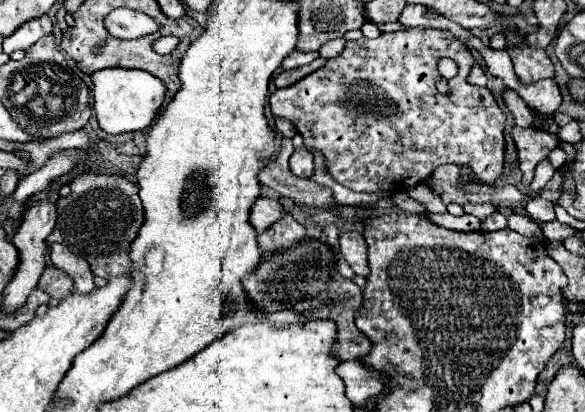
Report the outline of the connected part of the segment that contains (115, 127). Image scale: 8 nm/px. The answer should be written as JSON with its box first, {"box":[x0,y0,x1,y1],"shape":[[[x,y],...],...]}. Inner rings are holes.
{"box":[92,69,166,133],"shape":[[[102,69],[92,73],[92,95],[94,95],[94,111],[98,117],[100,127],[106,133],[128,133],[128,131],[140,131],[146,129],[156,113],[160,111],[164,103],[166,87],[164,83],[150,75],[148,71],[140,69]]]}

